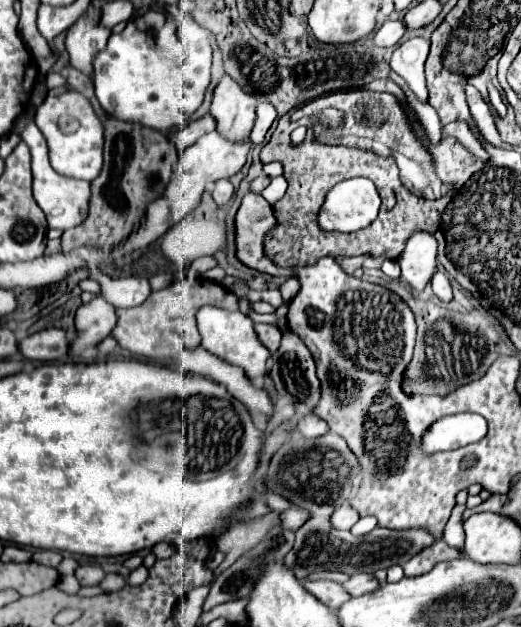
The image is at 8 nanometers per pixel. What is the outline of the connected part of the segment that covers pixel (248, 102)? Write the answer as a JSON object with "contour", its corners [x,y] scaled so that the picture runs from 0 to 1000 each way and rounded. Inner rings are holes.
{"contour":[[[430,116],[407,148],[403,180],[418,196],[418,209],[434,212],[434,219],[464,222],[488,199],[491,167],[495,158],[480,148],[468,148],[464,139],[441,126],[438,116]]]}

